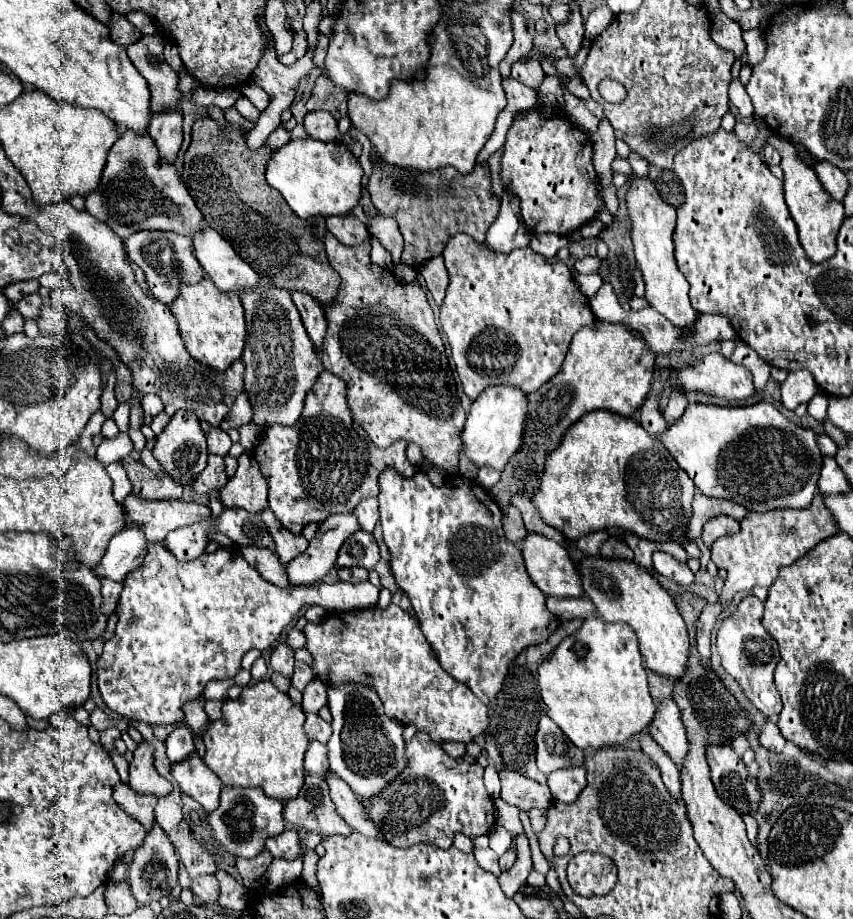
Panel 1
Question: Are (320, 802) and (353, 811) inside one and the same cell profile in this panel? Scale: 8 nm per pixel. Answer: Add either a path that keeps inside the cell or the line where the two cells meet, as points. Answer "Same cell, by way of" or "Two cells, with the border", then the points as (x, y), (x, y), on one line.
Two cells, with the border (325, 778), (329, 787), (330, 797), (336, 806), (338, 815), (341, 815), (342, 819), (353, 830)

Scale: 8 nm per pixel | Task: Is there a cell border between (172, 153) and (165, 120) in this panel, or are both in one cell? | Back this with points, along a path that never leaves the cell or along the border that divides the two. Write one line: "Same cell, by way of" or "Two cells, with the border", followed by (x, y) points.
Same cell, by way of (167, 137)

